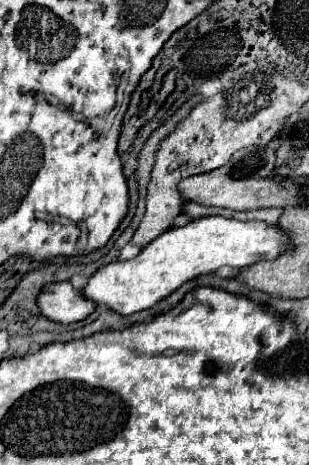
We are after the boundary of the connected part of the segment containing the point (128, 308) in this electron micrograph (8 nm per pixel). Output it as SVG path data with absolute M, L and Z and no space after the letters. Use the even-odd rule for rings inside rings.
M201 217L183 227L173 227L153 239L141 253L127 261L111 261L99 267L79 293L95 305L107 305L119 315L131 315L153 307L179 285L217 271L219 267L243 269L263 259L275 259L287 245L287 237L261 221L237 221L225 217Z

